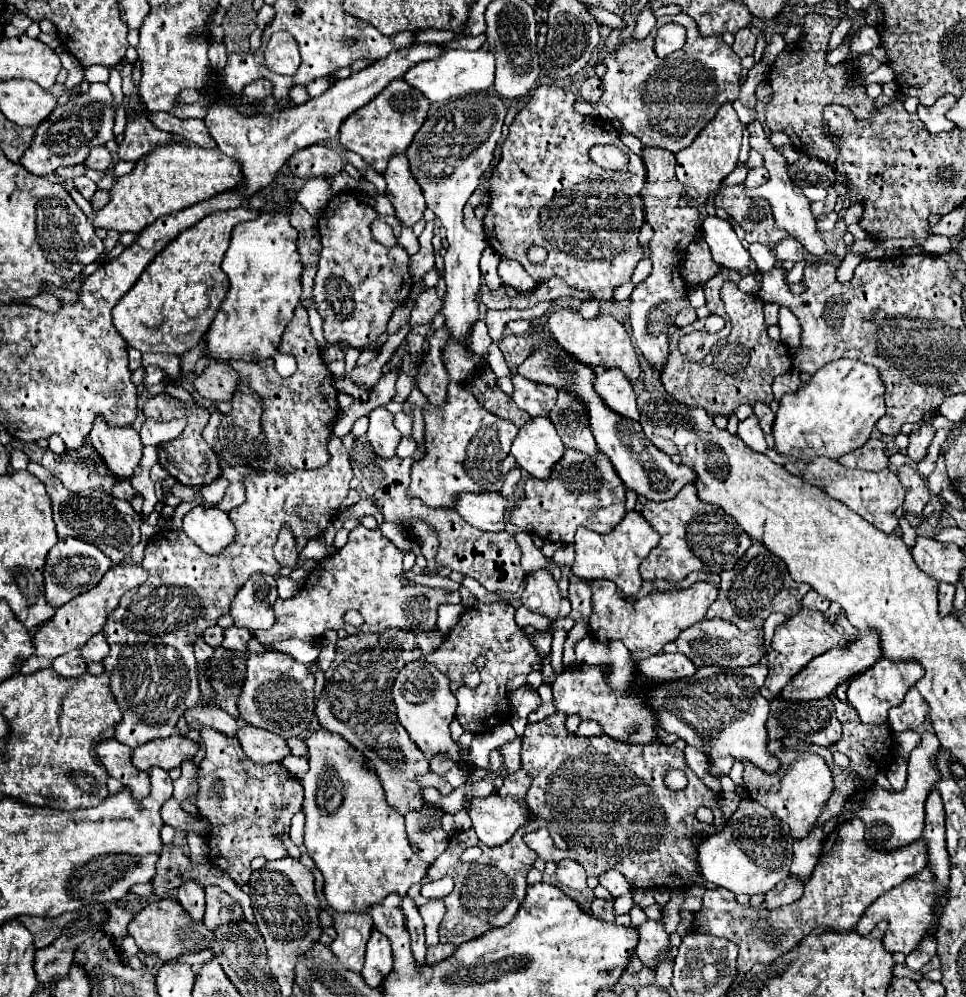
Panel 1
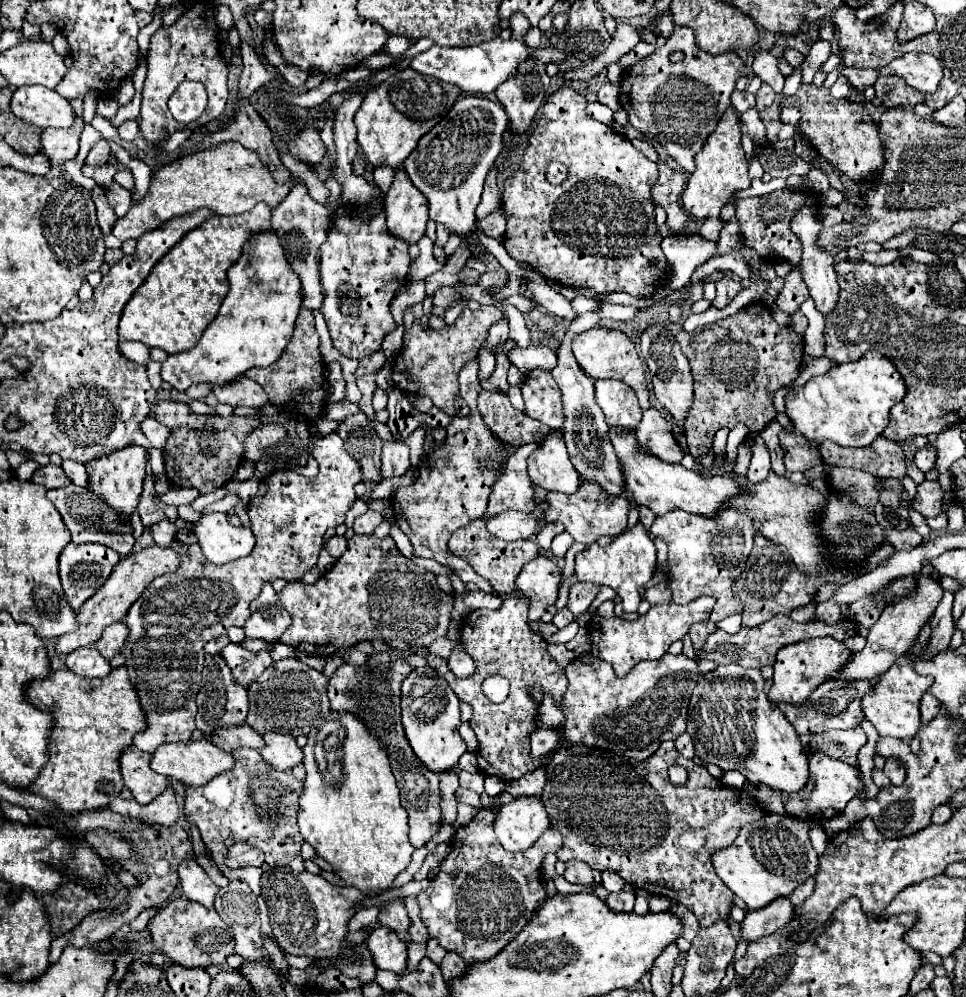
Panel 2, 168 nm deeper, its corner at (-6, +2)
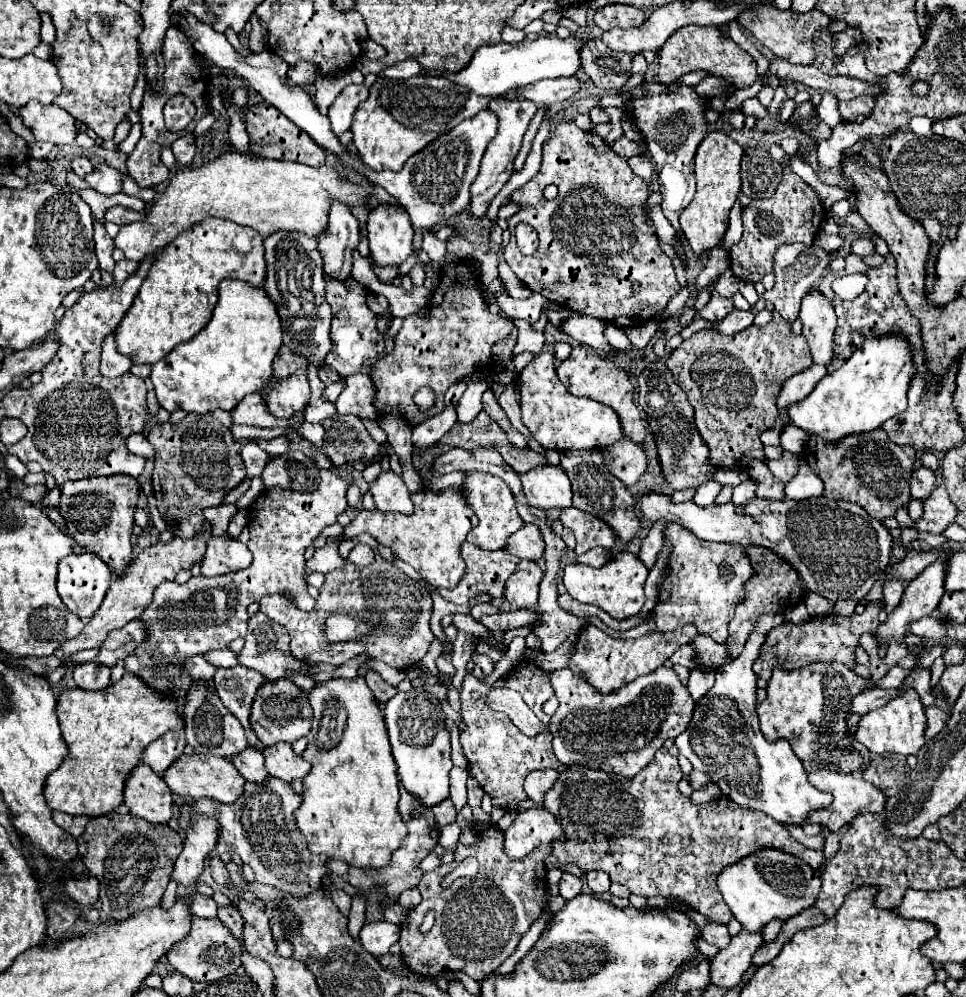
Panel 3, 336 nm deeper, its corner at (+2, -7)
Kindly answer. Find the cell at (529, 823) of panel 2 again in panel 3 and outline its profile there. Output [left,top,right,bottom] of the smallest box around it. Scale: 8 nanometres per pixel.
[504,809,566,859]

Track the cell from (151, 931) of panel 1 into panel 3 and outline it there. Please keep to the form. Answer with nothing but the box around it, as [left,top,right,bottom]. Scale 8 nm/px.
[166,917,242,981]

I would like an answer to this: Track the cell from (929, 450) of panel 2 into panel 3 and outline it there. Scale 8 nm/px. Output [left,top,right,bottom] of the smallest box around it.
[910,467,936,501]

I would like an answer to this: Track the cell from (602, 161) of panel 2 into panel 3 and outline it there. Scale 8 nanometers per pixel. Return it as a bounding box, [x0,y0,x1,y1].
[504,121,680,329]

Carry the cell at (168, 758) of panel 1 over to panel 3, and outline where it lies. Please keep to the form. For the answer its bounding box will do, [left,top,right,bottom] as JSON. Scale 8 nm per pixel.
[164,755,246,803]

